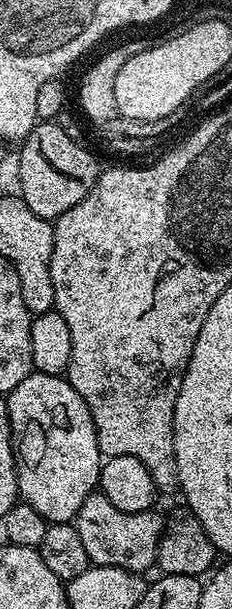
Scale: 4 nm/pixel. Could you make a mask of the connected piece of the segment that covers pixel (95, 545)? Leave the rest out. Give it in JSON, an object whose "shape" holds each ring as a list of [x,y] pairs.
{"shape":[[[100,493],[89,495],[87,501],[83,501],[83,505],[79,505],[75,526],[84,547],[87,549],[90,564],[94,567],[118,567],[138,573],[148,572],[148,567],[152,568],[157,562],[159,541],[161,534],[165,532],[166,524],[166,520],[160,519],[155,512],[156,510],[150,509],[143,513],[123,513],[123,509],[115,509],[115,505],[111,505],[111,501],[107,501],[105,495]]]}

